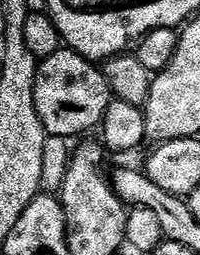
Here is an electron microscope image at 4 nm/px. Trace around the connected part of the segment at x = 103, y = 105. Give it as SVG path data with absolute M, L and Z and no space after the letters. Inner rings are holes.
M62 48L55 56L40 59L35 76L35 112L46 135L66 140L80 139L88 130L96 131L105 121L109 103L114 101L113 90L105 79L105 71L96 62L88 62L74 50Z

